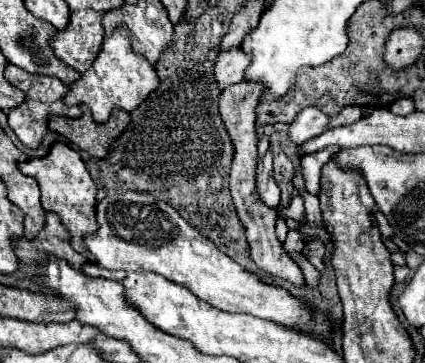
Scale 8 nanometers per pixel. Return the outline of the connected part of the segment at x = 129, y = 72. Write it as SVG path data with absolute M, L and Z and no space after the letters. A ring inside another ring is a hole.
M116 27L110 37L104 37L98 57L94 59L92 67L88 71L84 71L80 75L80 79L70 83L68 85L70 91L64 95L66 105L86 105L90 109L92 117L100 123L104 123L104 119L108 119L108 115L114 107L120 107L126 111L132 111L132 107L138 107L138 103L144 101L148 97L148 93L156 89L156 83L158 83L158 75L156 75L154 67L148 63L148 59L144 55L132 51L128 31L124 31L124 29L126 27Z

